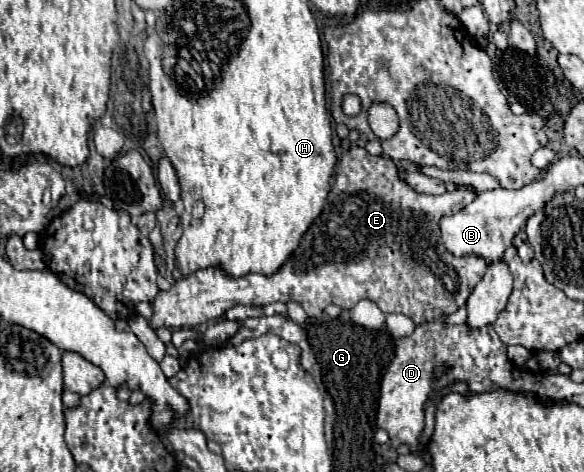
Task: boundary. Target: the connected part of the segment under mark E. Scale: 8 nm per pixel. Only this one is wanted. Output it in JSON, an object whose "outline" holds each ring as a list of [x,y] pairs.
{"outline":[[[352,146],[336,166],[336,176],[332,180],[332,190],[320,218],[304,234],[298,250],[290,260],[272,276],[246,274],[242,278],[228,278],[220,268],[206,268],[178,280],[168,292],[158,292],[152,308],[154,314],[148,320],[150,328],[182,328],[200,326],[208,320],[216,320],[226,314],[236,304],[272,304],[272,302],[298,302],[308,318],[318,318],[328,304],[336,304],[350,310],[356,302],[368,298],[378,304],[384,314],[404,314],[414,320],[414,324],[442,320],[444,316],[462,308],[474,290],[474,286],[484,278],[486,262],[462,262],[452,256],[440,238],[440,218],[460,212],[466,204],[476,198],[472,188],[458,188],[442,196],[420,194],[400,178],[400,170],[394,160],[386,156],[372,156],[360,146]]]}

